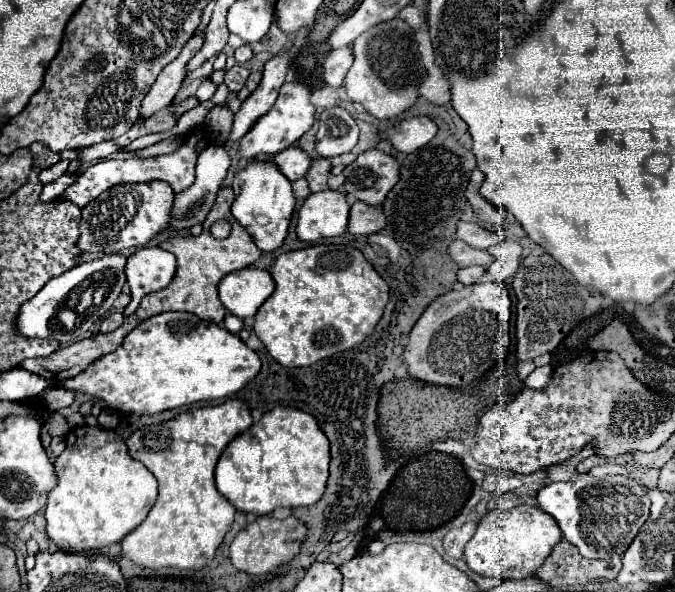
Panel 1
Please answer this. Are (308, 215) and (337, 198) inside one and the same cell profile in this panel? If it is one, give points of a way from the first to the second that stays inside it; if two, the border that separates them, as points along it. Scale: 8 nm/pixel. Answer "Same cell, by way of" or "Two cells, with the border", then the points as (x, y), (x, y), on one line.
Same cell, by way of (322, 208)

